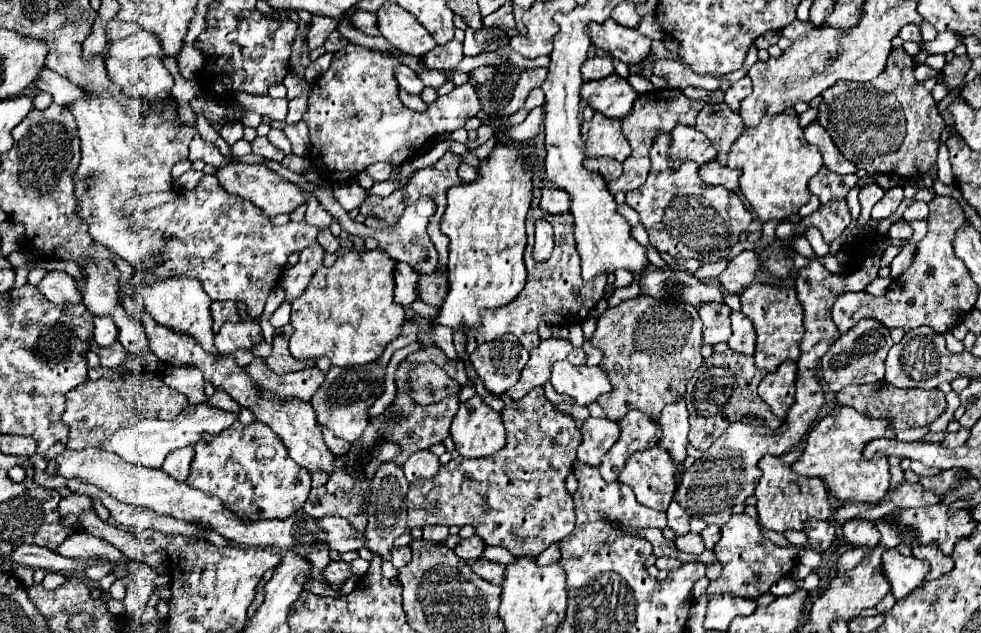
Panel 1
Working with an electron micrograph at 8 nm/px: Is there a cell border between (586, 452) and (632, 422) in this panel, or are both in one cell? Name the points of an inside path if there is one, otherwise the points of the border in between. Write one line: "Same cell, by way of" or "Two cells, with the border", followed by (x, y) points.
Two cells, with the border (599, 466), (607, 451), (610, 451), (616, 440), (619, 439), (621, 434), (619, 422)

